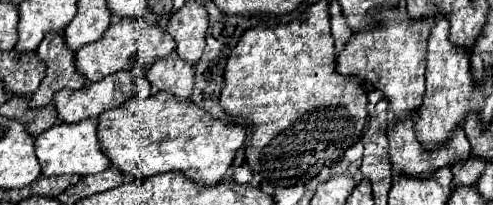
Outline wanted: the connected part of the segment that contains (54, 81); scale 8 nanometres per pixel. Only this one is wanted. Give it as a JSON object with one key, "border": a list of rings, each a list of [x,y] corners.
{"border":[[[48,33],[36,49],[36,55],[46,65],[46,77],[42,79],[38,91],[30,97],[32,109],[50,105],[54,93],[62,89],[84,87],[84,77],[78,75],[74,67],[74,51],[64,45],[62,33]]]}

